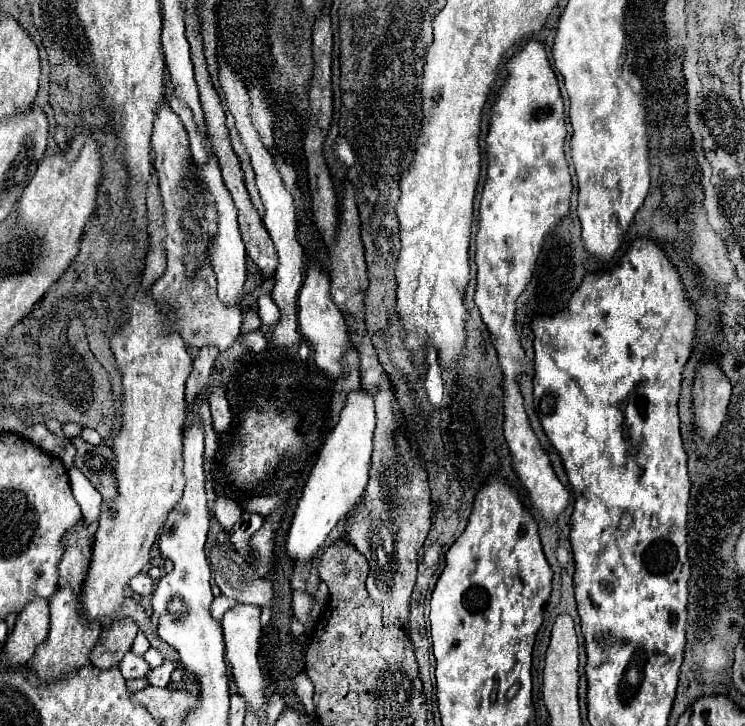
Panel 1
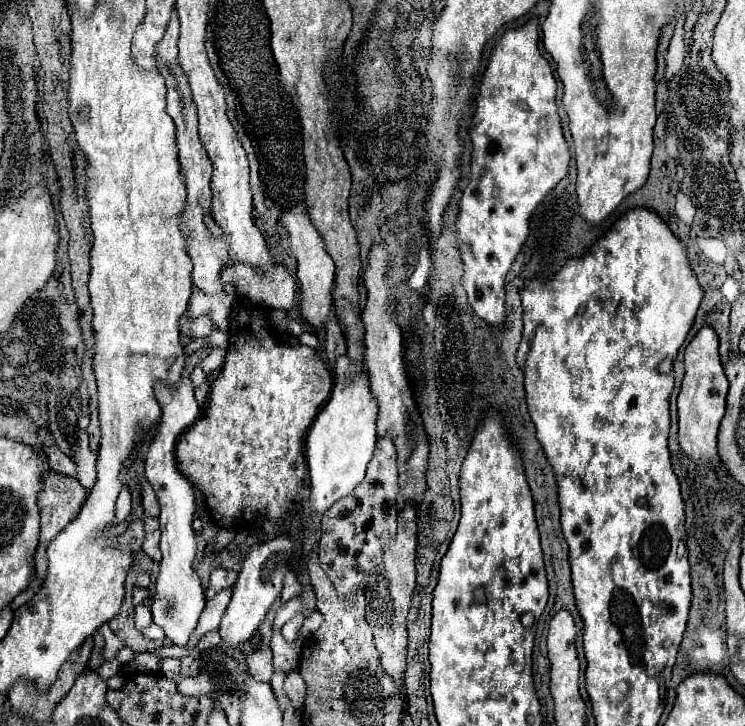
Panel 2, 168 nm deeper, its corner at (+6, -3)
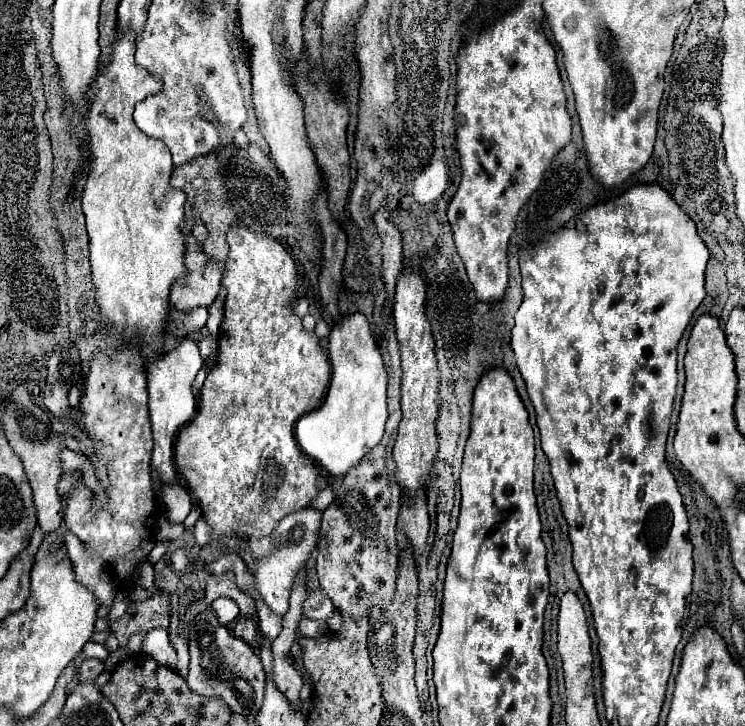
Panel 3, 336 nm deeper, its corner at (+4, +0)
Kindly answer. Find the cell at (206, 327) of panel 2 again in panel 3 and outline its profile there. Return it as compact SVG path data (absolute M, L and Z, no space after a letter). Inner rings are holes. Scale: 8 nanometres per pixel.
M186 234L186 280L182 284L174 284L170 292L170 302L178 310L192 310L196 306L210 306L220 290L222 268L212 262L194 240L192 234Z

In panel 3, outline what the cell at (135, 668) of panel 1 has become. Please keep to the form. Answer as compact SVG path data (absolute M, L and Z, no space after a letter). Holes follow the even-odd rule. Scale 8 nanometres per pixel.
M84 658L78 666L78 678L80 682L92 682L100 672L104 672L104 662L102 660L92 660Z

